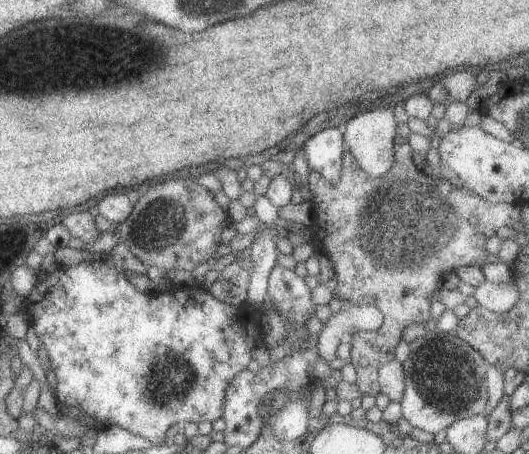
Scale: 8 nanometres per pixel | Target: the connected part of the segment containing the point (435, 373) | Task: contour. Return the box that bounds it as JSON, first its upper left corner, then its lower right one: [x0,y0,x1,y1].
[400,330,491,434]

